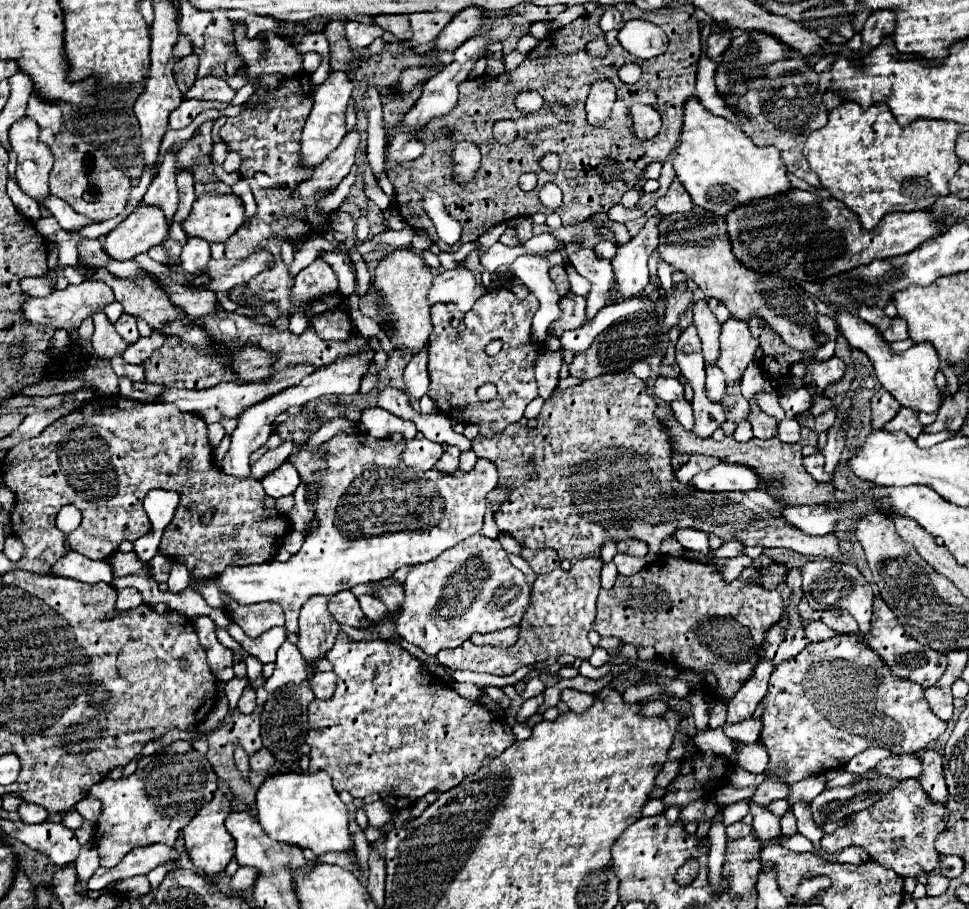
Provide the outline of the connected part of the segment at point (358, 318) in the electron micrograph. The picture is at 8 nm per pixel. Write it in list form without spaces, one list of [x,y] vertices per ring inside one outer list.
[[[357,283],[355,284],[355,292],[346,298],[346,305],[348,308],[348,313],[351,320],[353,321],[357,331],[364,336],[364,338],[369,339],[372,336],[377,337],[380,342],[383,350],[387,355],[392,354],[396,348],[392,346],[390,340],[381,330],[378,324],[374,322],[371,318],[364,316],[359,309],[359,296],[356,293]]]

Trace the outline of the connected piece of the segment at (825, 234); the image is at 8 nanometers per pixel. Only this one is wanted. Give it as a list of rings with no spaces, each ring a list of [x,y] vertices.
[[[798,188],[776,196],[776,200],[756,200],[754,204],[736,208],[726,216],[726,226],[734,254],[738,254],[738,260],[746,266],[806,282],[820,282],[824,276],[870,264],[872,258],[908,254],[944,232],[944,224],[938,222],[930,210],[892,212],[886,214],[874,230],[864,230],[858,216],[842,202],[834,198],[822,200]]]

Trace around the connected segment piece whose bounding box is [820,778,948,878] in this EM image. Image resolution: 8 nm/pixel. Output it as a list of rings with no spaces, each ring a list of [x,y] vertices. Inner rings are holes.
[[[900,780],[876,804],[852,812],[846,824],[832,834],[824,834],[820,846],[828,854],[838,854],[846,846],[858,846],[870,854],[876,864],[892,868],[900,876],[922,878],[940,866],[940,854],[934,848],[938,834],[946,828],[948,810],[932,800],[926,800],[918,780]]]

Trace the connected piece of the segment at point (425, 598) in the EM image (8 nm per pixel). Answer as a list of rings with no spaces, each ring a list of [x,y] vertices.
[[[474,534],[438,558],[418,564],[404,582],[404,594],[406,598],[398,614],[388,612],[374,596],[358,596],[358,602],[372,622],[396,622],[400,638],[418,646],[424,654],[436,656],[444,648],[460,646],[474,632],[484,634],[514,626],[528,608],[530,584],[526,582],[526,574],[510,564],[498,540]]]

